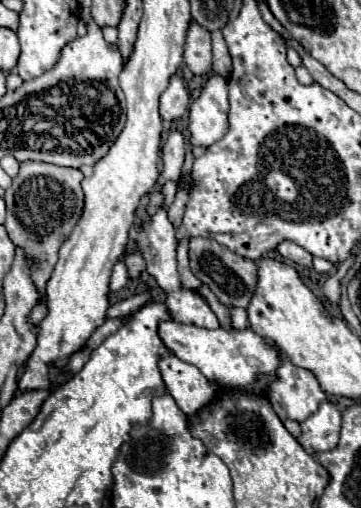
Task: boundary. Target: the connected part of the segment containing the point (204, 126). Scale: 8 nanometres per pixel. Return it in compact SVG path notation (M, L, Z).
M211 75L201 89L201 95L193 99L189 109L189 135L193 145L211 147L225 135L225 115L229 111L227 79Z

